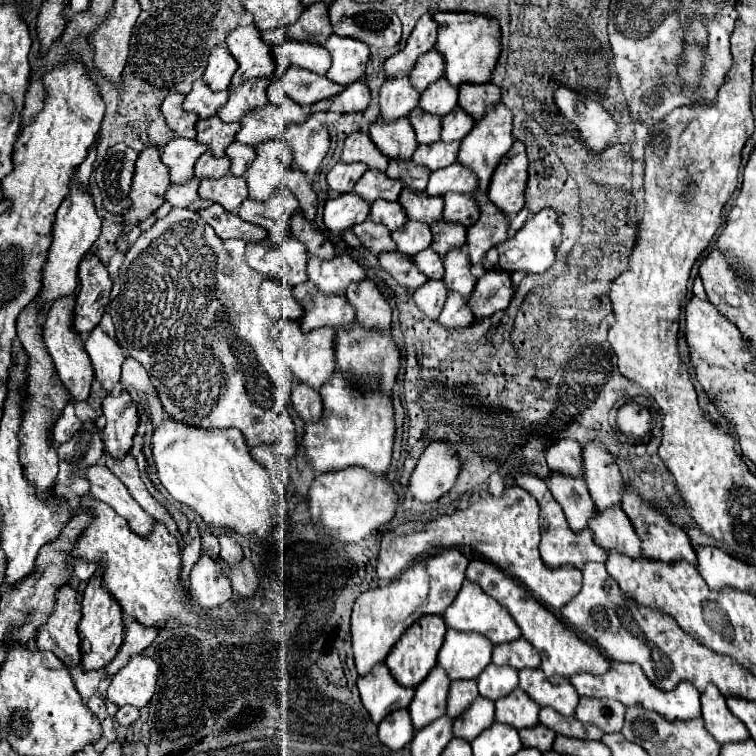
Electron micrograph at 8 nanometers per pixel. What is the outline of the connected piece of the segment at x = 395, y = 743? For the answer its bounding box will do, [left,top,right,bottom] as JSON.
[379,709,415,751]

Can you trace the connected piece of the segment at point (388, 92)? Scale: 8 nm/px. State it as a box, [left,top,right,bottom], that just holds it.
[379,75,419,121]

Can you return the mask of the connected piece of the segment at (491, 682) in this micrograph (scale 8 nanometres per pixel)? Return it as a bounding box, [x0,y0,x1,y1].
[477,663,517,701]

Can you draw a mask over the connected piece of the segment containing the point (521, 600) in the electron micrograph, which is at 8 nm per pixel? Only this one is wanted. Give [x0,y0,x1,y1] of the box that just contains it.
[467,561,609,679]

